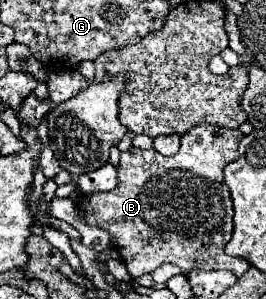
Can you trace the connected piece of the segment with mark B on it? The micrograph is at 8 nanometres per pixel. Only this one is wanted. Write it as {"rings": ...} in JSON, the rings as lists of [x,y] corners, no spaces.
{"rings":[[[201,124],[191,128],[181,138],[181,148],[173,156],[163,156],[155,148],[141,150],[131,146],[131,150],[121,152],[119,162],[119,184],[109,192],[97,194],[79,194],[77,198],[77,216],[91,226],[103,228],[111,234],[111,246],[119,252],[121,262],[129,268],[133,278],[141,274],[151,274],[161,264],[175,264],[181,268],[181,274],[193,270],[229,270],[237,278],[249,270],[249,262],[239,256],[225,254],[225,244],[231,240],[233,232],[233,202],[229,188],[223,180],[223,168],[237,160],[237,144],[243,138],[239,128],[221,128],[213,124]]]}

